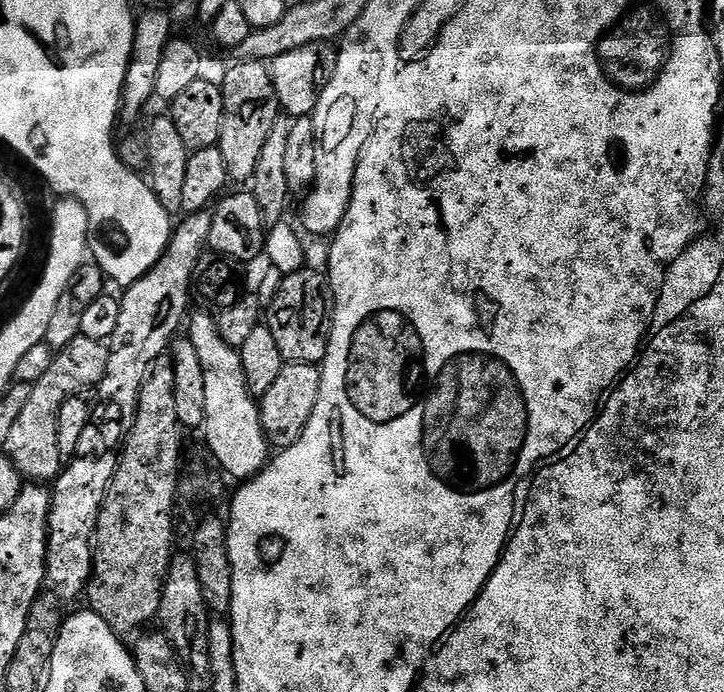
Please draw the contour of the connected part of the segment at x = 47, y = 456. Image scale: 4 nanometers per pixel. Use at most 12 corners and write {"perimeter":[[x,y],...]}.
{"perimeter":[[80,335],[32,385],[3,449],[25,481],[62,471],[60,407],[103,382],[109,345]]}

